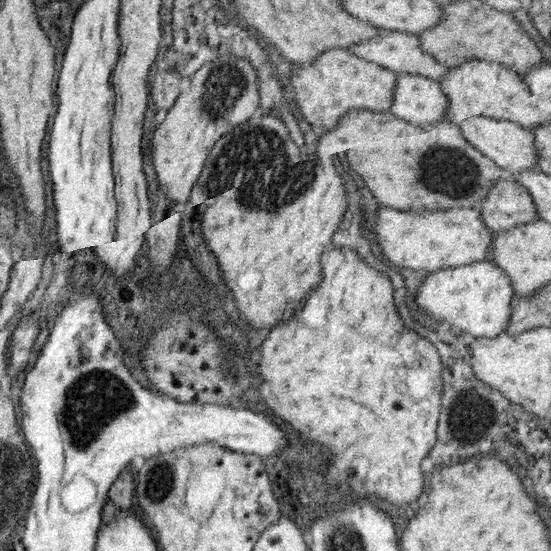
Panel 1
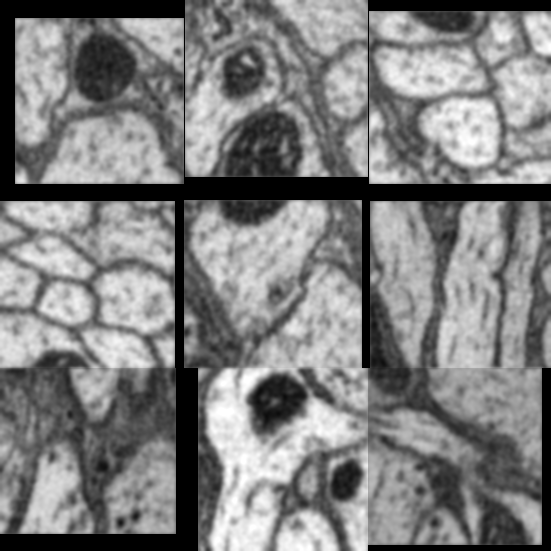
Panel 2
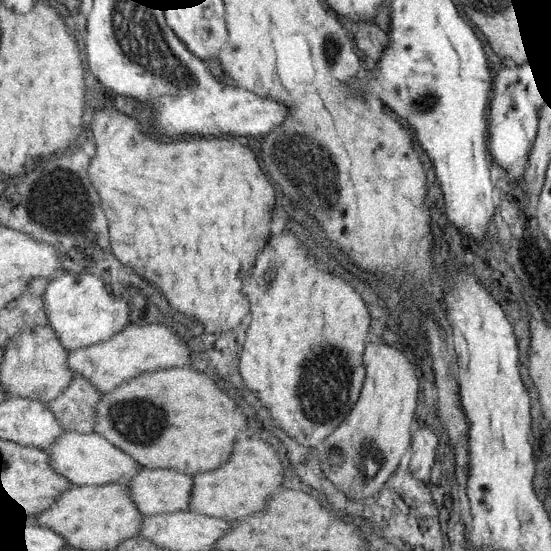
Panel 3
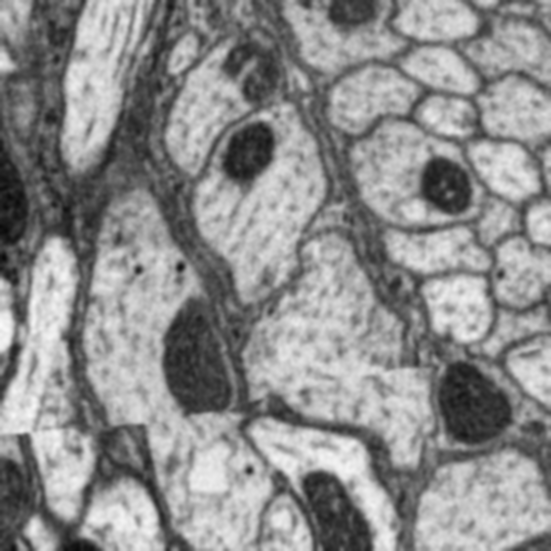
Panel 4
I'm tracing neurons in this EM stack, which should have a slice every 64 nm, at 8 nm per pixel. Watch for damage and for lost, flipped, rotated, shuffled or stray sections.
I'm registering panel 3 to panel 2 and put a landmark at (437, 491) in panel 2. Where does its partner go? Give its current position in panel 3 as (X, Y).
(218, 61)

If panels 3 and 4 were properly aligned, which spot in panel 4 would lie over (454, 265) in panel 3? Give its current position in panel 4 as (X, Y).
(86, 231)

